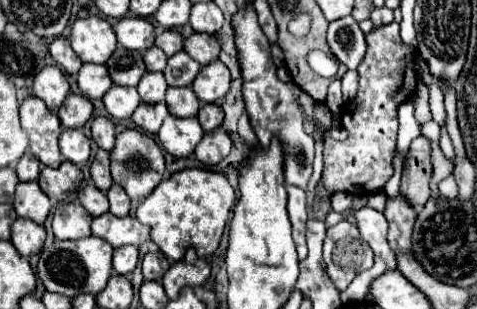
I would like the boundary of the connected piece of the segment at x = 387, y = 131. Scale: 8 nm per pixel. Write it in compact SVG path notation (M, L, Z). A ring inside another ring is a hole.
M397 22L373 28L373 32L365 38L367 54L357 68L359 90L355 100L344 104L348 108L340 118L341 125L347 128L349 136L343 142L337 142L333 138L325 140L323 182L329 192L371 194L387 184L387 180L393 176L397 108L401 102L409 100L417 88L417 48L401 40Z

